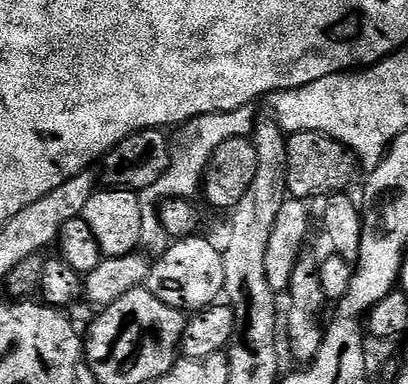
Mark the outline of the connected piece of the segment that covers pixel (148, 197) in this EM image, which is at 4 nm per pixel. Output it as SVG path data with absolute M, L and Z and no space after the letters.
M252 105L238 107L229 113L207 113L198 115L194 119L185 121L183 125L175 130L174 148L170 153L170 160L166 171L162 171L162 179L151 185L149 189L143 190L142 201L145 206L145 222L152 223L157 220L158 213L151 205L177 197L178 199L192 199L201 192L204 170L208 168L208 160L211 159L213 151L222 147L226 139L238 139L239 137L251 138L253 128L258 120Z

